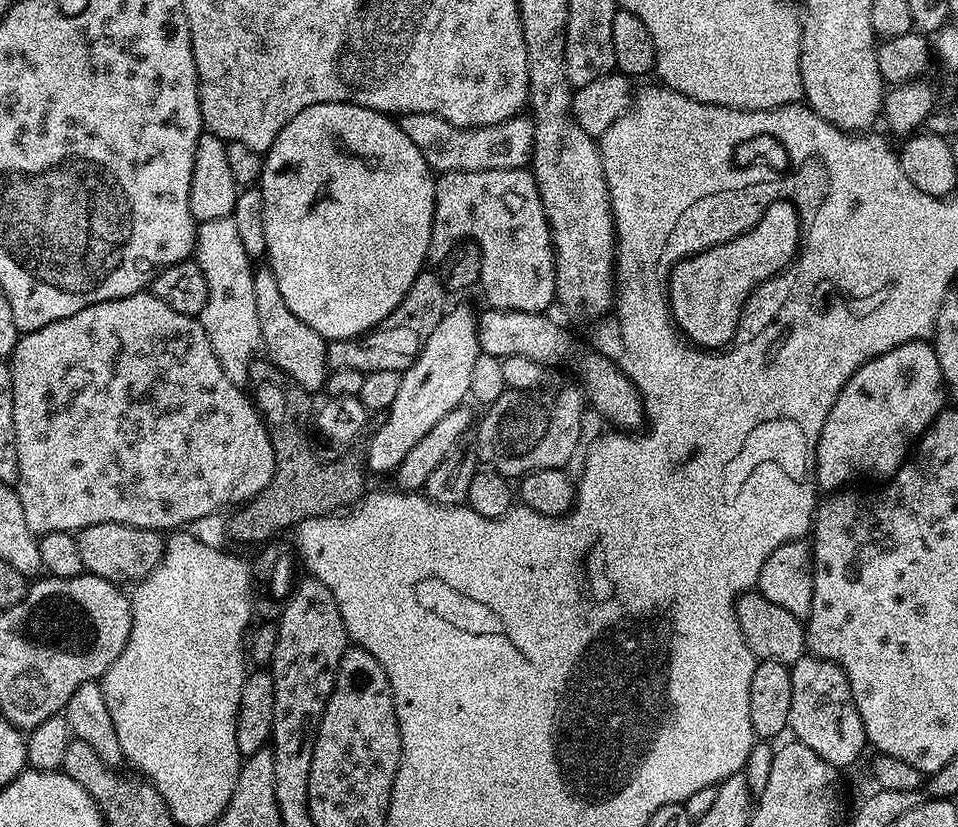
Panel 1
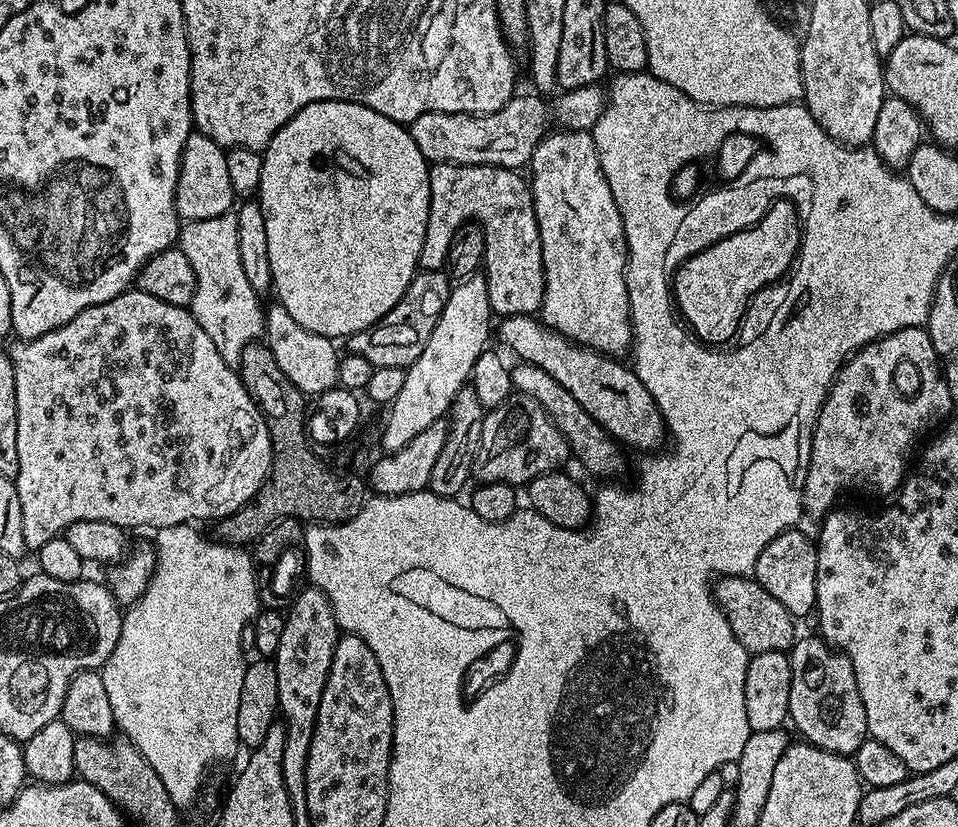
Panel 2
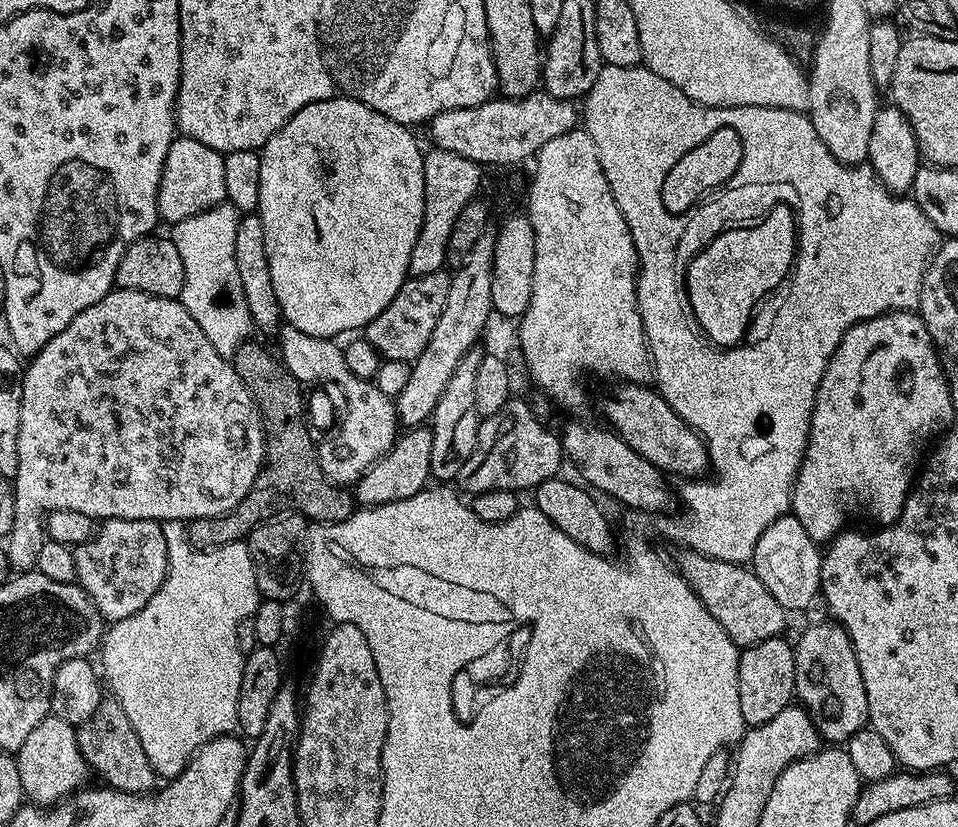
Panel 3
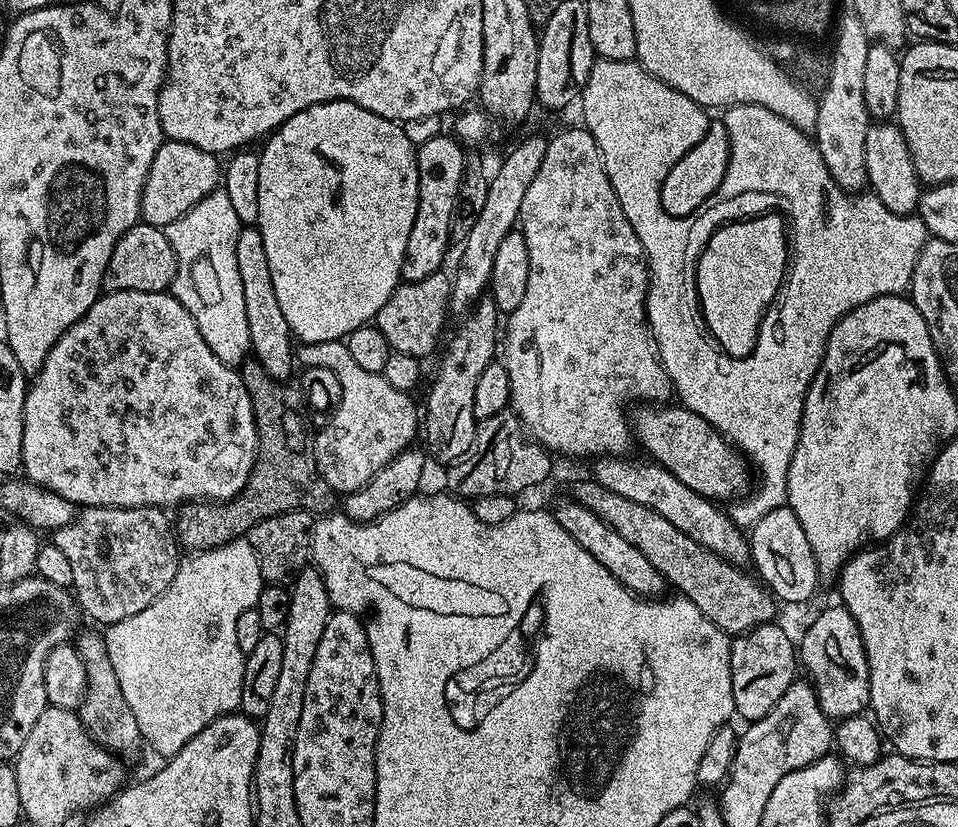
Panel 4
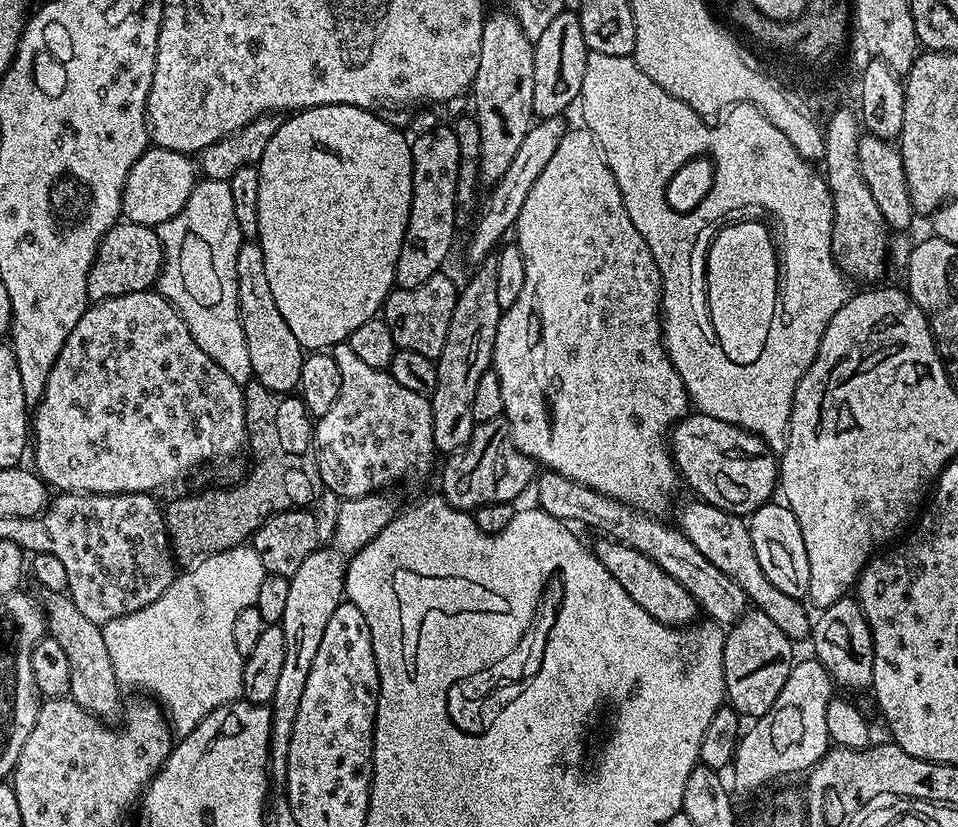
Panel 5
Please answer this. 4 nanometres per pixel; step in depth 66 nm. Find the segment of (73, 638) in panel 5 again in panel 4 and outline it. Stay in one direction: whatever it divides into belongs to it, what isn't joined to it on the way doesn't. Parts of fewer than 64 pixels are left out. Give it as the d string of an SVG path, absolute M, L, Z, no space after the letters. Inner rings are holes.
M81 631L75 637L74 647L86 668L88 689L78 709L78 715L84 728L92 736L94 743L105 748L117 757L132 756L142 748L138 718L134 718L134 710L126 706L126 698L122 695L122 686L118 686L118 674L114 674L114 666L110 663L110 654L106 654L106 642L98 631Z

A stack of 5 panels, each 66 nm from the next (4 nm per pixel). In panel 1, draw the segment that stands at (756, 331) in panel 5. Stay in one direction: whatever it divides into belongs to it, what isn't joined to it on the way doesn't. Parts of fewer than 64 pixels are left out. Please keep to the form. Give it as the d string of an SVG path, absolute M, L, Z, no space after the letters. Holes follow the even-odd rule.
M781 198L765 207L760 220L749 232L744 232L741 236L735 236L732 240L721 244L715 244L713 248L688 256L685 260L679 260L672 267L672 275L668 278L667 286L668 302L672 306L672 319L676 321L677 328L701 350L727 349L736 336L744 307L748 305L752 292L759 284L764 284L785 271L797 259L801 244L799 211L791 200Z

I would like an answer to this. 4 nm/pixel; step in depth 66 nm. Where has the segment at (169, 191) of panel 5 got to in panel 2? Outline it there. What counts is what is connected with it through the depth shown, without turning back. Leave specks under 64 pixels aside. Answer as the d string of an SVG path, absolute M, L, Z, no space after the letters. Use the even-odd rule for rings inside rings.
M193 131L188 136L176 183L176 212L183 221L204 221L233 209L236 195L230 183L225 154L226 150L220 144L206 138L201 132Z

